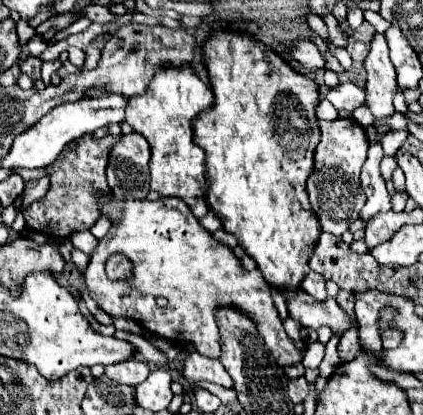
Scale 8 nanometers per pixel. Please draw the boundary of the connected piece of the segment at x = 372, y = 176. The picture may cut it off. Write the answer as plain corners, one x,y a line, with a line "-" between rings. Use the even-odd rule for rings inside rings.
372,144
368,152
368,160
362,166
360,174
360,186
366,194
366,204
360,210
360,220
368,222
374,214
378,212
388,212
390,210
390,194
386,190
386,184
380,176
380,160
384,158
382,146

